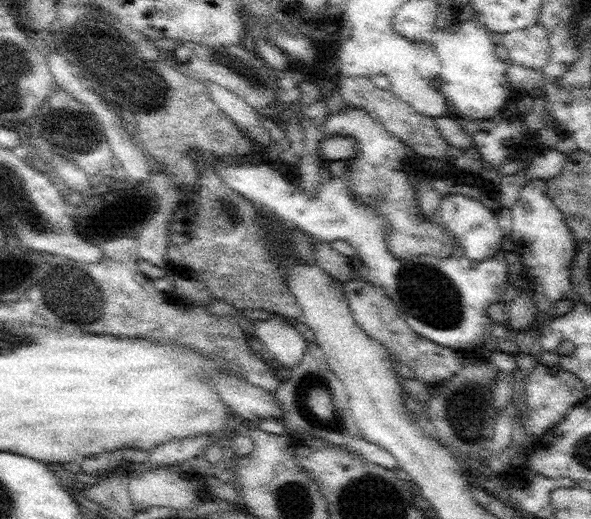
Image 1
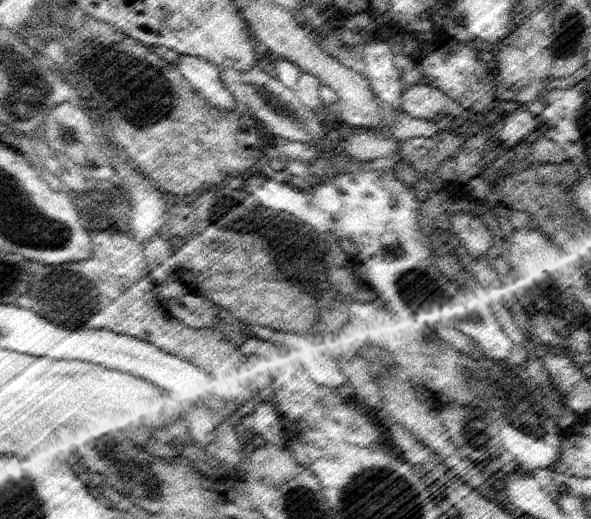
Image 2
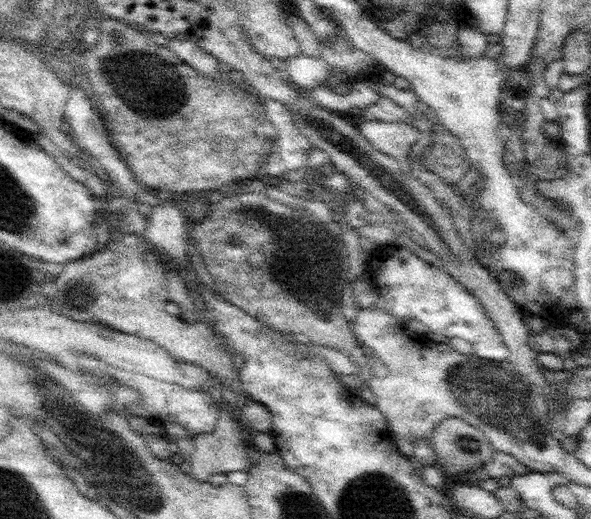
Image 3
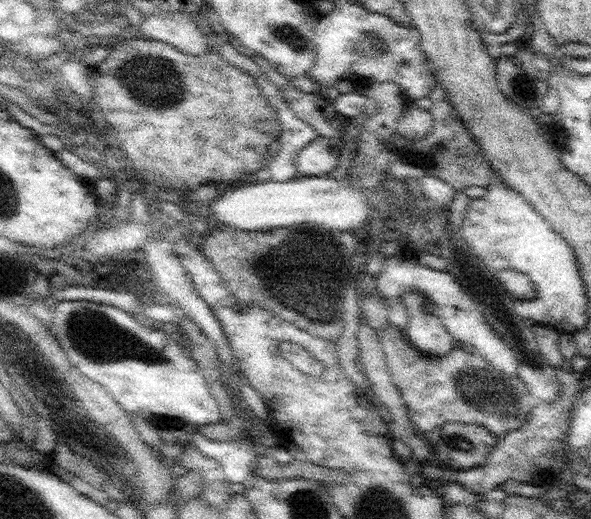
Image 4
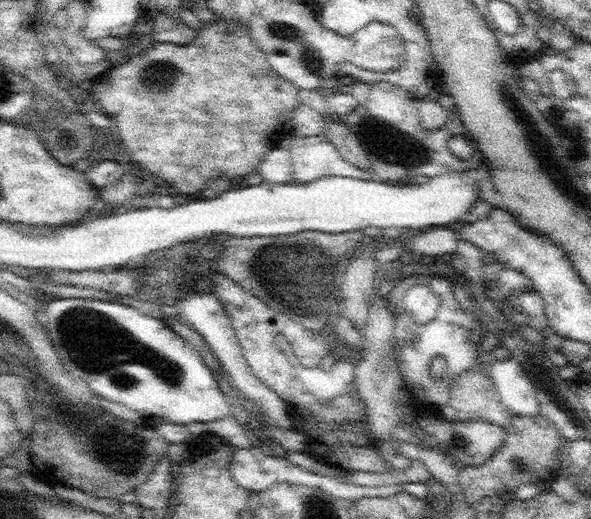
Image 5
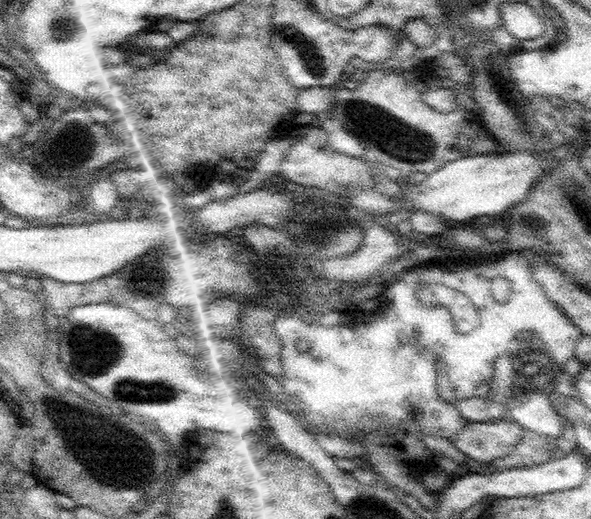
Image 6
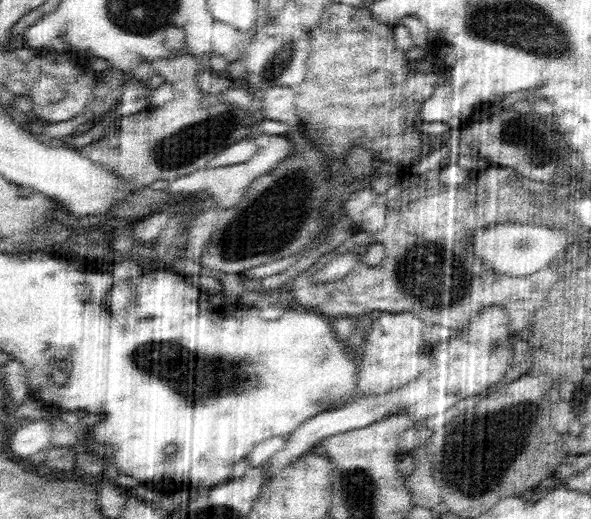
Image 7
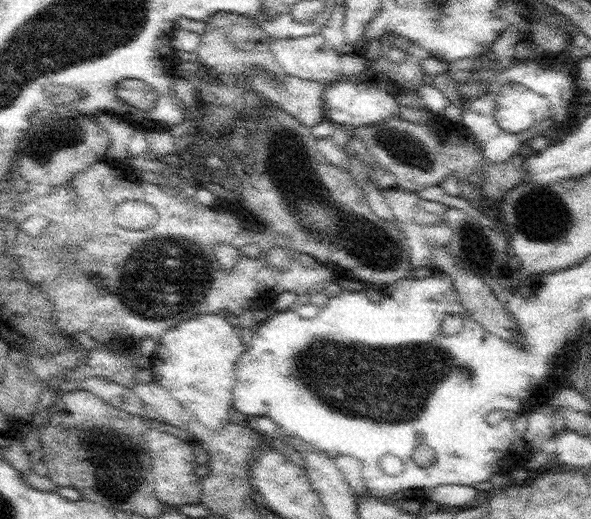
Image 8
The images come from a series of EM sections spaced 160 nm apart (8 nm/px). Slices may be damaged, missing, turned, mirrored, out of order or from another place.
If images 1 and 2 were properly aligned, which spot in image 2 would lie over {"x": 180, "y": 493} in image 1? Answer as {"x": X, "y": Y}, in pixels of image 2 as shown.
{"x": 187, "y": 490}

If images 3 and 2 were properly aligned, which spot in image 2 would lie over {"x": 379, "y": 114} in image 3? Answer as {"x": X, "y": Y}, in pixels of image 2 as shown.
{"x": 372, "y": 117}

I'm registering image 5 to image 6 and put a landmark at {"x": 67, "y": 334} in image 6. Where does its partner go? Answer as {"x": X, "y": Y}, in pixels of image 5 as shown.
{"x": 66, "y": 329}

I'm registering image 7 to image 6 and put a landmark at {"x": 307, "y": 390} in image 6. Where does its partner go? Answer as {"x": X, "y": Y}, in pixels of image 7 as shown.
{"x": 282, "y": 395}

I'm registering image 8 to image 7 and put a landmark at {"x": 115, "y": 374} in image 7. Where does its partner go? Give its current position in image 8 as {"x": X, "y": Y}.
{"x": 475, "y": 374}

